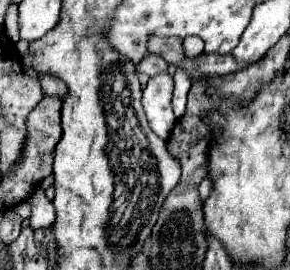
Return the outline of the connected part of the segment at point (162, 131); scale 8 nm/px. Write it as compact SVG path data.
M160 73L154 79L148 81L146 89L144 89L144 97L142 97L142 105L148 117L148 123L152 127L152 131L162 137L168 139L174 123L176 123L176 115L172 113L170 107L170 99L172 99L172 77L168 73Z

